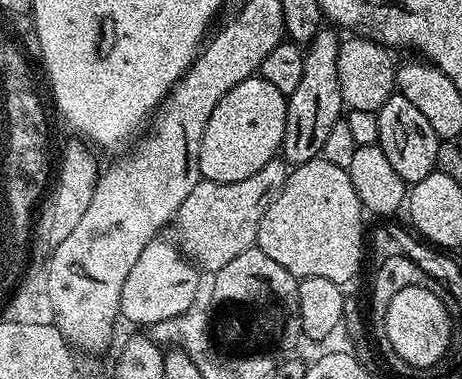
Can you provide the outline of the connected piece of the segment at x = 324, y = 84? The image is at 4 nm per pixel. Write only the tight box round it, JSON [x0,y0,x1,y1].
[280,29,345,165]

